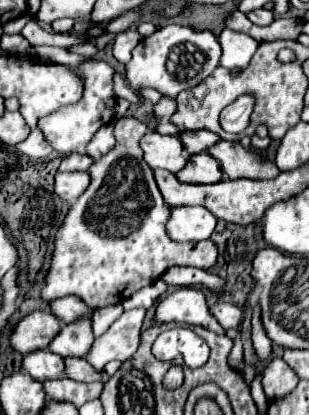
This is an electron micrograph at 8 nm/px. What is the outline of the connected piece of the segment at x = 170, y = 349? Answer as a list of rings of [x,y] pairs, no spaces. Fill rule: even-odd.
[[[173,328],[156,339],[152,353],[160,361],[182,361],[186,367],[195,369],[207,362],[210,349],[190,328]]]

